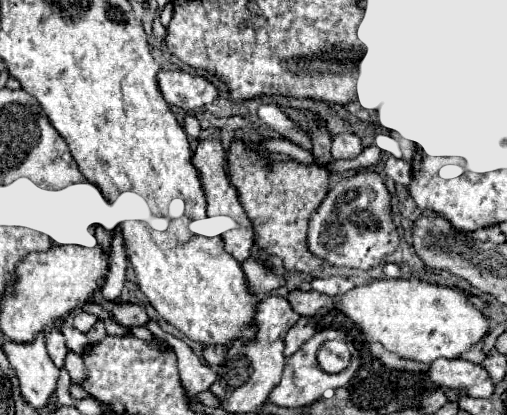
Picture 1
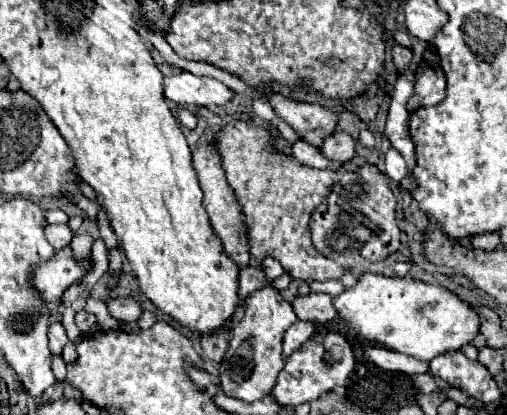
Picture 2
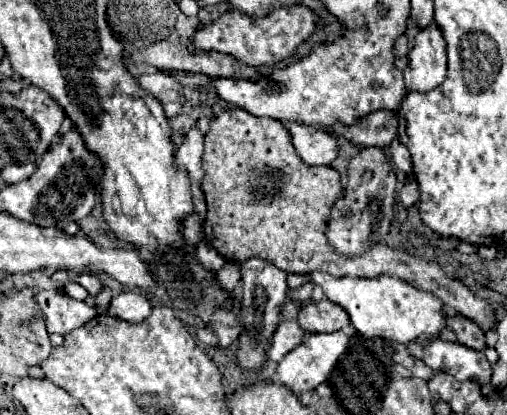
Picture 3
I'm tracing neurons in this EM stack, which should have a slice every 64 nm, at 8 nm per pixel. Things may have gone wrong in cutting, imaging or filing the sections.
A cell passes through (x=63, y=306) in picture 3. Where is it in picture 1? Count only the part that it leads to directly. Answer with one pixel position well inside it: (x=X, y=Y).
(x=56, y=343)

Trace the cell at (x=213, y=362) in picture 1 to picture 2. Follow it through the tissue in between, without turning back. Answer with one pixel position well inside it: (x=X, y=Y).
(x=215, y=346)

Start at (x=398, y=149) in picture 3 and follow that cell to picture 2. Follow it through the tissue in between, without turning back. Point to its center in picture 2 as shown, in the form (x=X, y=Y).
(x=397, y=170)

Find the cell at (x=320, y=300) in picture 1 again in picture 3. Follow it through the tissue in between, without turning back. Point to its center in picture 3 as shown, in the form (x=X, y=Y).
(x=324, y=317)

